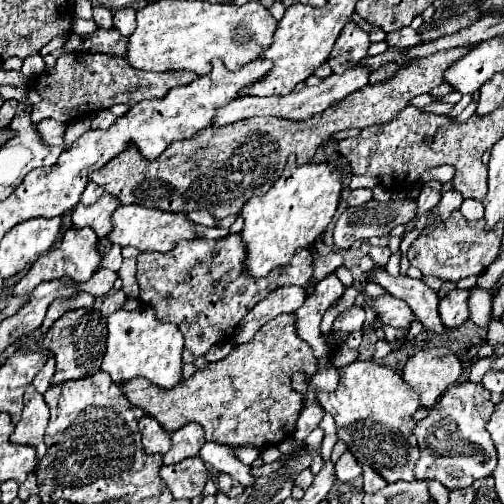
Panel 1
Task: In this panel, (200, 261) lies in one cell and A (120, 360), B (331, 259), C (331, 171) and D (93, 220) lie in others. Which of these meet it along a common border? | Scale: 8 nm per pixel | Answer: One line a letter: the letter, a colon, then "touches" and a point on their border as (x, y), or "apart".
A: touches (166, 322)
B: touches (312, 263)
C: touches (273, 269)
D: apart

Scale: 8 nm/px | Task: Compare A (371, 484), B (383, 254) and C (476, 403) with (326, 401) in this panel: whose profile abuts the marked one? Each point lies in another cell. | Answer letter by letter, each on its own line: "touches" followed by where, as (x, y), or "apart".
A: touches (377, 472)
B: apart
C: touches (418, 450)

